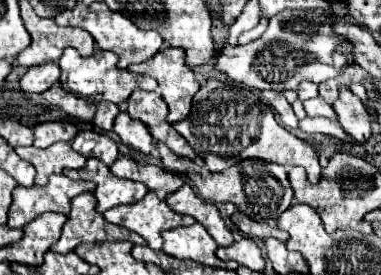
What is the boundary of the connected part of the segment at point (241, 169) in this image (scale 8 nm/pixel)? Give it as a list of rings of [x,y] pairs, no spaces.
[[[157,142],[157,150],[161,154],[161,162],[163,166],[173,172],[173,174],[181,174],[187,180],[191,180],[199,192],[199,196],[203,200],[213,200],[215,204],[225,204],[225,202],[233,202],[243,214],[247,214],[249,218],[257,220],[257,222],[269,222],[269,220],[277,220],[291,204],[293,204],[293,188],[289,186],[289,178],[287,178],[287,170],[281,164],[271,164],[271,162],[257,162],[257,160],[243,160],[239,164],[229,166],[223,172],[217,174],[207,174],[203,176],[203,168],[193,164],[191,160],[173,154],[163,142]]]

